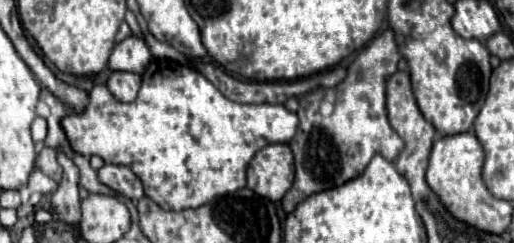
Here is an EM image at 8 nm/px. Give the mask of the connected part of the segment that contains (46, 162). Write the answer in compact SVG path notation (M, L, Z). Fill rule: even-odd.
M43 147L37 155L37 161L35 161L37 169L43 171L47 177L51 177L53 181L61 181L61 165L57 163L57 153L51 149L51 147Z

